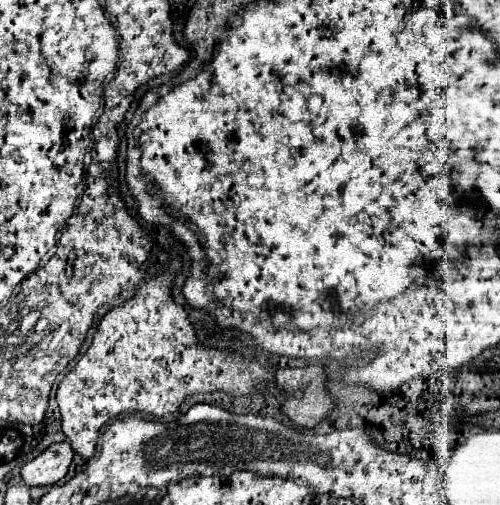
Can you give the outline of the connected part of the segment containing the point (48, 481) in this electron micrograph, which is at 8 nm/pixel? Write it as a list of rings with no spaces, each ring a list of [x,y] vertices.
[[[67,441],[51,445],[47,451],[31,459],[21,467],[21,477],[25,485],[55,485],[67,475],[73,459],[73,449]]]

